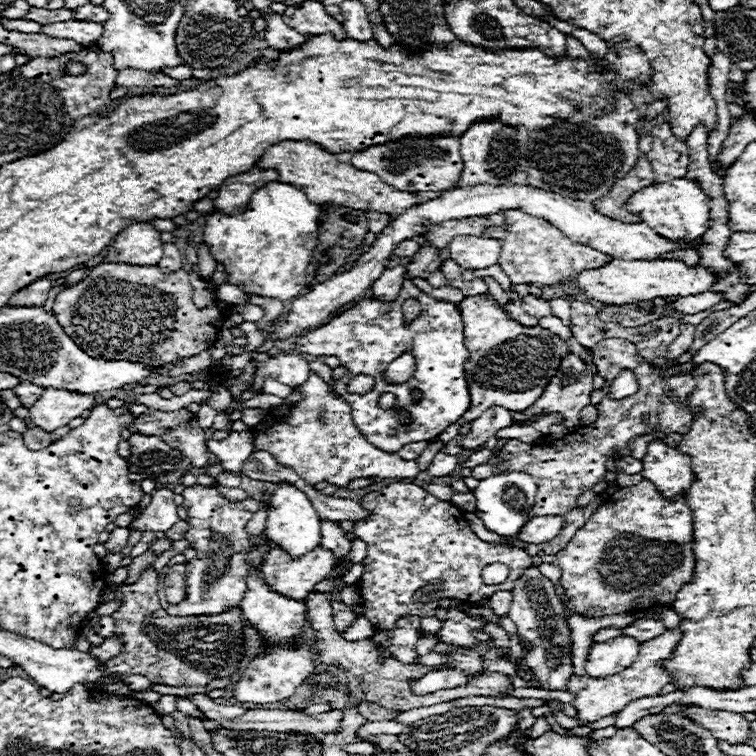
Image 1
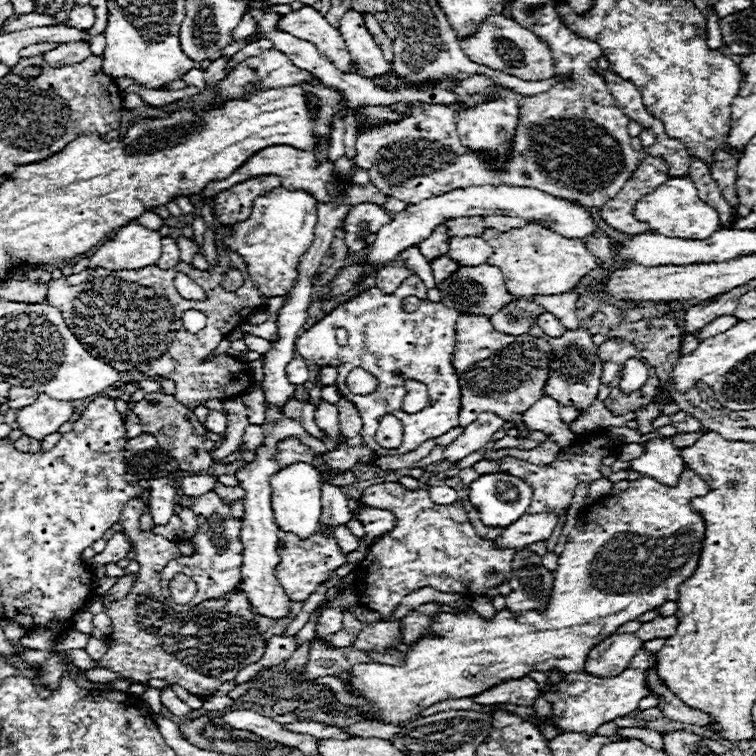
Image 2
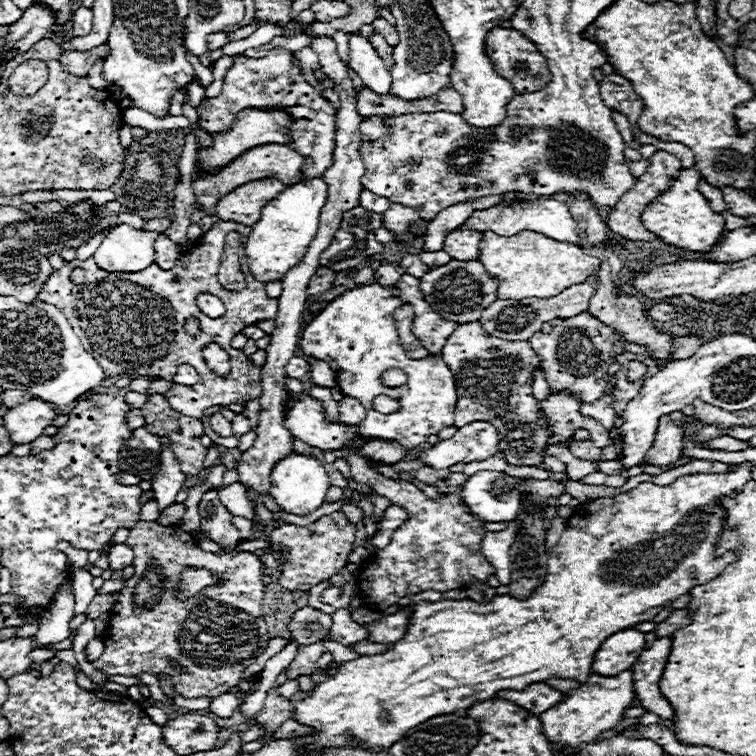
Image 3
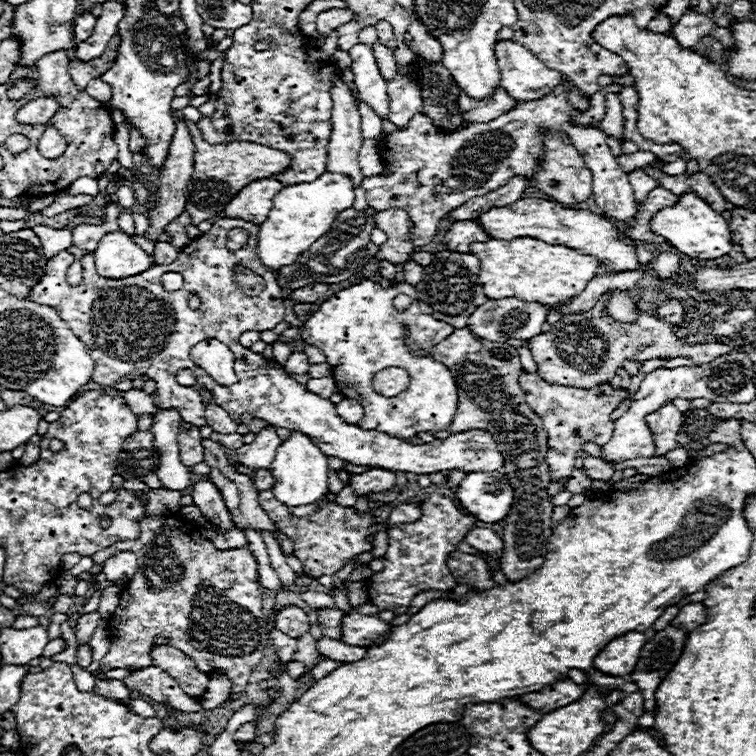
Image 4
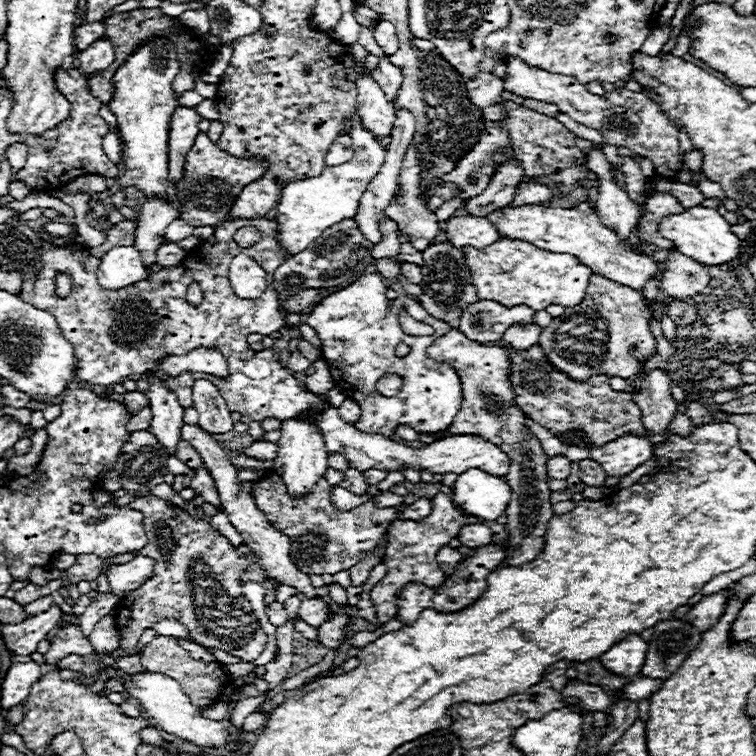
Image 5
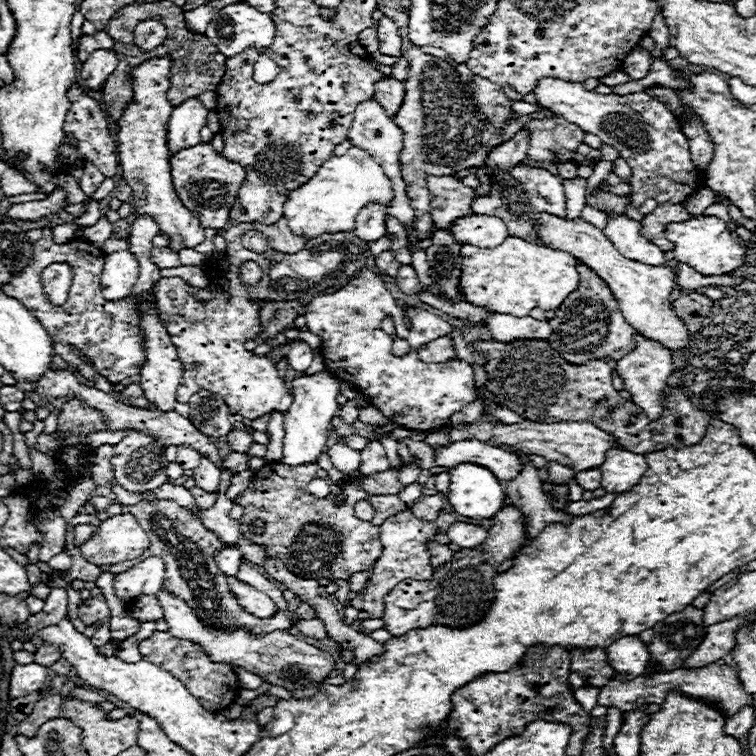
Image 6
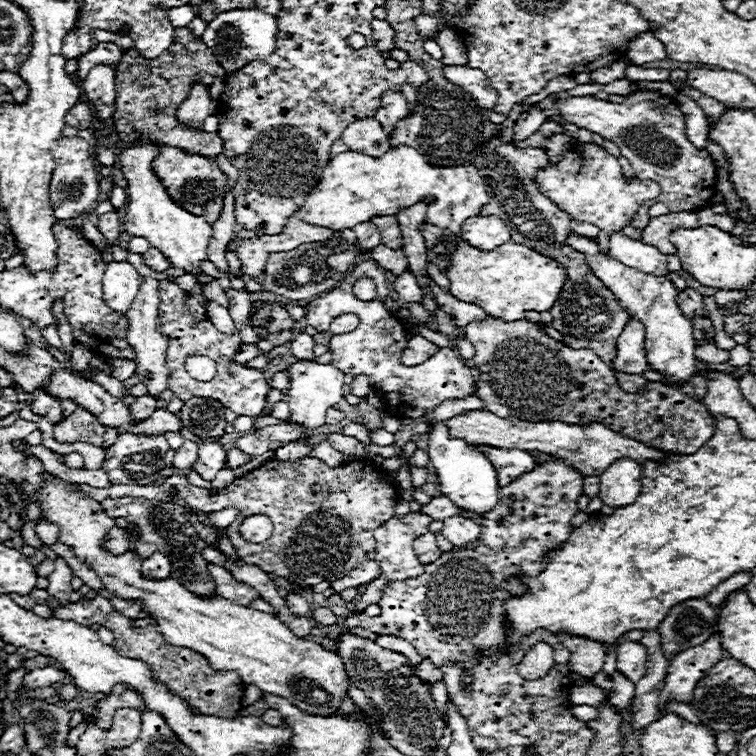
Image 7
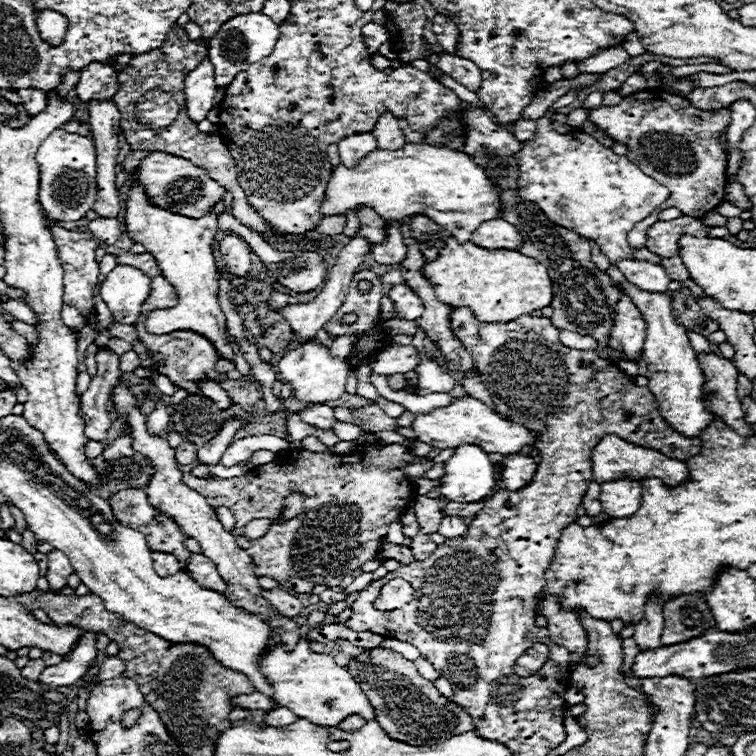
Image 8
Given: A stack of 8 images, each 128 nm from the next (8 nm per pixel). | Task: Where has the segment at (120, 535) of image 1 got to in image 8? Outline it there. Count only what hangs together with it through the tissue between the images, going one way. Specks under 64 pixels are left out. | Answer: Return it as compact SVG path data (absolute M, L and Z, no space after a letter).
M152 552L152 560L154 560L154 570L158 576L170 576L170 574L180 572L180 564L172 554Z

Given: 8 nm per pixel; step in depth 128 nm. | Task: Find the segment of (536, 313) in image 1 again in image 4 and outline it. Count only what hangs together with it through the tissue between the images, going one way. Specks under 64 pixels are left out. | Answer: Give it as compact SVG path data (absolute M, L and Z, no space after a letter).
M448 250L434 252L434 260L424 266L424 274L422 282L416 284L418 304L426 310L426 314L450 322L454 328L466 326L468 316L488 300L482 286L476 282L480 274L480 260L474 254L454 254Z

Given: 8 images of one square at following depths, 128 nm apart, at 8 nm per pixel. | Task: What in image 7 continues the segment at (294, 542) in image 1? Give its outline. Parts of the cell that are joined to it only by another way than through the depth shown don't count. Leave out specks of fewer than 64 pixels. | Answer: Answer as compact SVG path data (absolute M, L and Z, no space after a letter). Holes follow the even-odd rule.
M296 362L288 368L290 388L288 388L288 404L290 404L290 424L298 426L304 432L312 432L326 424L326 410L334 408L342 398L344 374L336 366L320 366L316 362ZM290 440L284 442L278 450L276 450L276 458L278 460L286 460L286 462L298 462L306 456L312 456L308 442L300 442L300 440Z

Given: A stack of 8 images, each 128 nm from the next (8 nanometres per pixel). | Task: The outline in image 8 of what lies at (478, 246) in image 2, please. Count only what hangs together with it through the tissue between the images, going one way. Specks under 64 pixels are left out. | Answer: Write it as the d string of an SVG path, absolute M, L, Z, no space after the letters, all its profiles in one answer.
M488 220L488 222L482 222L474 230L474 234L470 236L470 242L478 244L480 248L518 250L520 248L520 240L522 240L522 236L506 220Z

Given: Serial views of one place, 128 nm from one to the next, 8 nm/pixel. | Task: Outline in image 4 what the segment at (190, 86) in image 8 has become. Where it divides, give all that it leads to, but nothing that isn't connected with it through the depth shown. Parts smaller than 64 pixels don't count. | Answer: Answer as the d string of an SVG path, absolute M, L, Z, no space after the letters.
M184 122L176 124L176 134L172 138L170 150L168 150L168 158L164 162L162 168L162 176L160 176L160 188L158 188L158 196L156 196L156 206L150 210L150 228L146 238L154 240L158 238L160 232L164 232L164 228L182 212L184 204L186 204L186 184L192 176L192 156L194 156L194 144L192 144L192 136L186 128Z

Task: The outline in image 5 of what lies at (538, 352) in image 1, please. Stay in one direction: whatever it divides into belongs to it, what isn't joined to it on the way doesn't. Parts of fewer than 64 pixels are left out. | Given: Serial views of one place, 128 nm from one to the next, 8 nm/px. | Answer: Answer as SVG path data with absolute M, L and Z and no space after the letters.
M452 328L446 336L438 338L430 348L428 348L428 356L438 360L438 362L446 362L450 366L456 368L456 372L460 374L460 382L462 382L462 394L464 394L464 402L462 408L458 410L454 422L448 426L450 434L478 434L490 442L494 442L502 452L506 452L512 460L510 472L504 476L506 482L510 482L510 490L512 490L512 498L510 498L510 506L506 508L506 540L508 546L504 548L506 558L502 560L502 568L510 568L510 566L524 566L530 564L532 560L538 558L538 554L544 550L544 534L548 528L550 518L554 516L552 512L552 504L550 504L550 488L548 488L548 472L546 472L546 452L540 446L540 440L528 430L526 426L526 414L516 406L514 400L514 392L512 392L512 384L510 384L510 358L506 354L506 348L500 346L484 346L480 342L468 340L460 330Z

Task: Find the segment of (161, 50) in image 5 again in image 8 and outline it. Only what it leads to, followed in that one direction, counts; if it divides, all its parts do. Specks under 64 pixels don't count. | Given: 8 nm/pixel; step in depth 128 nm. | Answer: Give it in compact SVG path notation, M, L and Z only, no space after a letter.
M138 168L130 176L130 190L128 190L128 202L126 202L126 230L128 236L134 242L140 242L158 258L158 264L162 266L162 274L166 280L176 288L176 294L180 296L178 304L170 310L154 310L146 320L146 330L152 334L166 334L172 330L194 330L214 342L214 346L220 350L222 358L234 358L232 348L226 340L224 328L226 328L226 316L220 310L218 304L218 278L216 278L216 262L214 262L214 240L218 232L218 214L210 212L202 218L188 218L182 214L168 212L160 206L154 206L144 188L138 180Z

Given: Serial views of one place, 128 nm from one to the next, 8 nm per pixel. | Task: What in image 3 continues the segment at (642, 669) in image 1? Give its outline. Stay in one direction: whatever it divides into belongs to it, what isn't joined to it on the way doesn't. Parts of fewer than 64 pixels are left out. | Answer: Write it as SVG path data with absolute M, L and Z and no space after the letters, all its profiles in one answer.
M626 670L618 676L598 676L590 674L586 682L580 682L576 690L566 690L562 692L564 700L550 710L542 712L540 722L546 738L560 748L562 744L568 744L572 752L578 752L580 744L594 742L598 734L604 730L614 728L618 722L622 722L624 712L632 708L632 702L636 698L634 692L634 680L632 680L632 670Z

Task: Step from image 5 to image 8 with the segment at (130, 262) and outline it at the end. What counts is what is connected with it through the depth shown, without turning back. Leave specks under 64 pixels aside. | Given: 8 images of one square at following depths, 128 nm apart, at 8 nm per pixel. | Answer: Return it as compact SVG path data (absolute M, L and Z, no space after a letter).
M118 264L102 282L100 296L112 312L112 318L122 324L134 324L142 304L152 290L152 278L134 266Z

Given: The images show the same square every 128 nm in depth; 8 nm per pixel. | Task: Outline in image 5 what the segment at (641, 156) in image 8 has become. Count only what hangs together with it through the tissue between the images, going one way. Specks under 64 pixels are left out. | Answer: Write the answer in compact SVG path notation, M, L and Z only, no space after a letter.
M510 56L506 60L506 76L504 76L504 90L512 92L522 98L552 102L558 106L568 104L568 116L578 124L598 130L608 144L612 146L628 146L634 154L644 156L656 164L658 178L674 180L676 172L680 170L680 140L678 128L660 112L660 106L652 102L644 92L630 92L630 90L612 90L604 98L596 96L586 90L576 78L564 74L552 74L536 66L528 66L520 58Z

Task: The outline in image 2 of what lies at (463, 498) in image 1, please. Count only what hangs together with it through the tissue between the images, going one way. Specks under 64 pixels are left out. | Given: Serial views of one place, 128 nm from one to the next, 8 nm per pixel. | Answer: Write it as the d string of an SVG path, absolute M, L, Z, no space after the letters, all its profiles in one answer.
M447 486L432 487L429 489L429 495L434 503L440 505L452 504L458 500L456 490Z

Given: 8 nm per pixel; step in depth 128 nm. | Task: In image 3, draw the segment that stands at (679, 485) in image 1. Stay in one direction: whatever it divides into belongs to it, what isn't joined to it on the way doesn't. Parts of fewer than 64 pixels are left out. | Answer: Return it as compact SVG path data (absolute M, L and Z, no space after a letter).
M664 416L660 420L660 426L658 426L658 434L652 442L652 448L646 452L644 460L638 464L640 468L646 468L646 466L668 466L668 464L674 464L680 460L680 452L682 452L682 428L668 420L668 416Z

